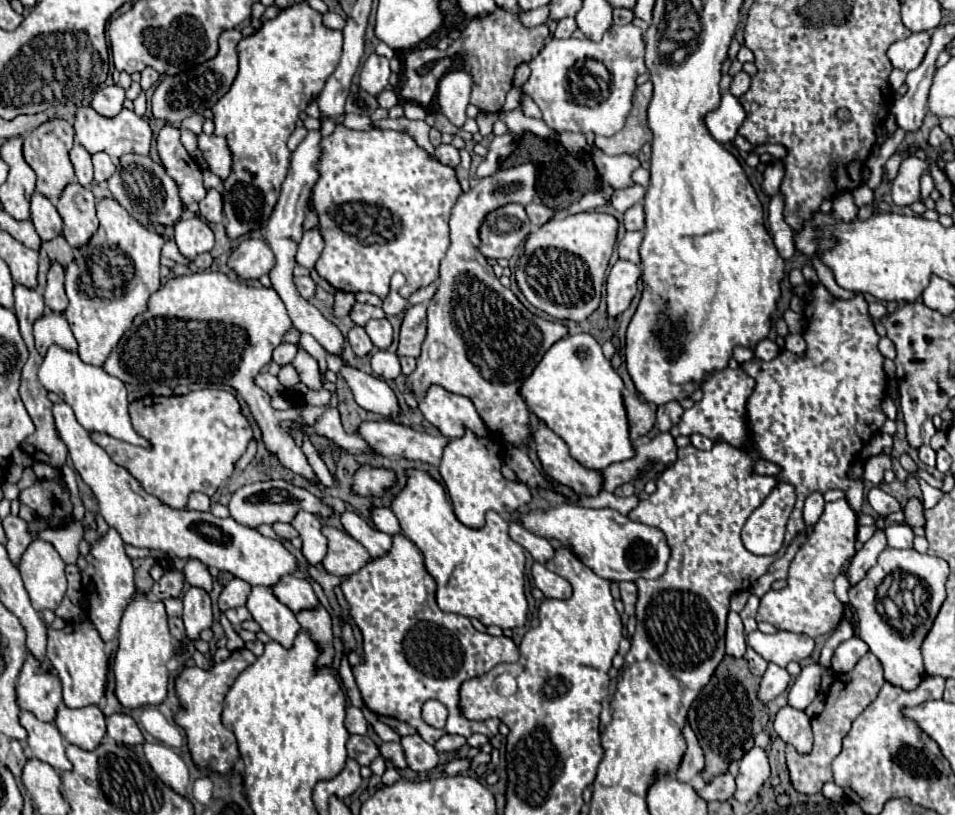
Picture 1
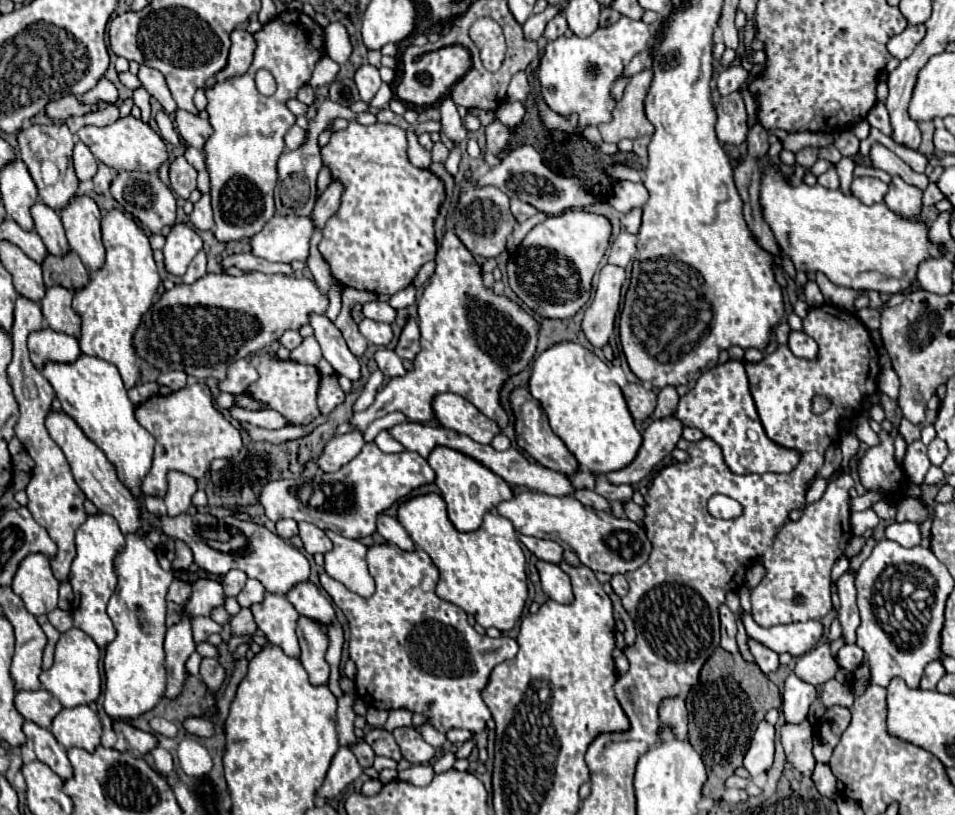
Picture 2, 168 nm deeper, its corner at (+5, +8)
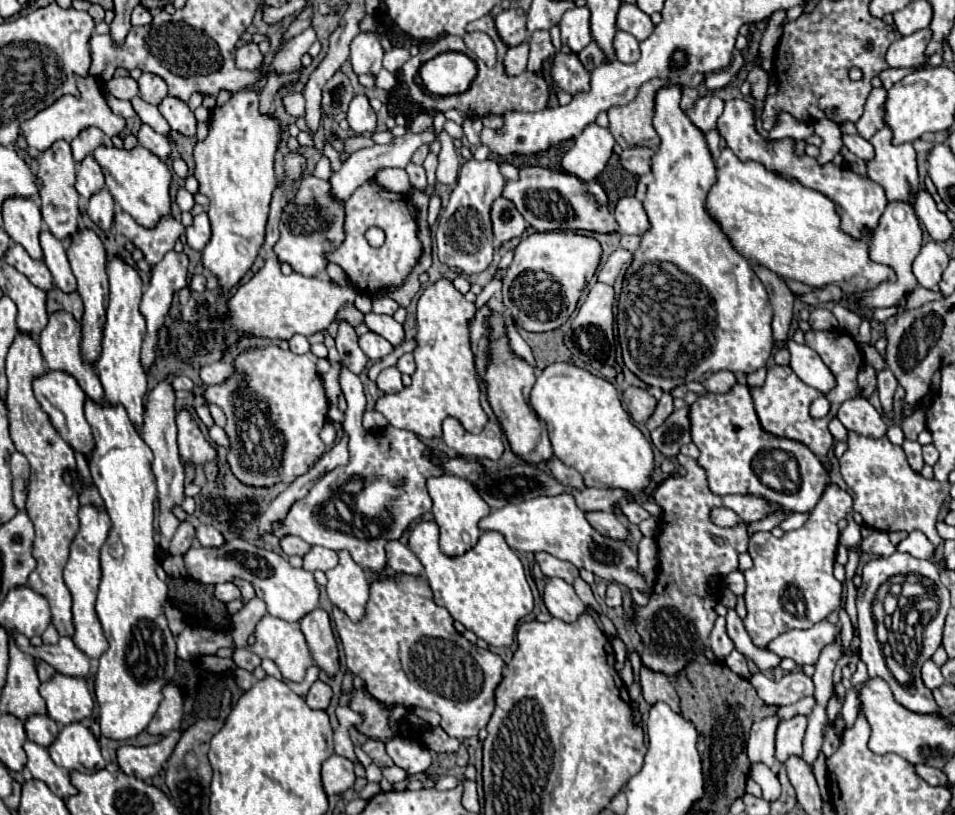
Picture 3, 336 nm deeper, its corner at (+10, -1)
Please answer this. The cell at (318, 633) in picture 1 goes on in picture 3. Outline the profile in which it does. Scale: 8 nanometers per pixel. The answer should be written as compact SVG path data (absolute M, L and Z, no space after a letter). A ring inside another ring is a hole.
M317 679L311 685L311 689L309 689L309 693L307 693L305 699L307 699L307 705L311 709L327 709L327 705L331 701L331 687L325 681Z

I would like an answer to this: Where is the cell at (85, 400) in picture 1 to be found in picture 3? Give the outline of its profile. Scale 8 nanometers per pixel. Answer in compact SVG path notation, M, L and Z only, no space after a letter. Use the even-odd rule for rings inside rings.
M87 397L85 417L95 439L95 447L87 455L87 465L113 523L107 543L101 549L103 579L97 597L97 615L109 649L99 657L95 697L101 713L101 733L109 739L125 741L139 735L149 725L163 699L161 687L173 679L177 661L175 637L163 613L167 585L159 581L155 573L153 503L157 489L151 471L153 453L137 435L125 407Z

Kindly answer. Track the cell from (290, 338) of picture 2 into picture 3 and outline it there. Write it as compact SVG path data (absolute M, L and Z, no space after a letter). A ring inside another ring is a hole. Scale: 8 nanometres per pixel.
M293 335L293 337L289 339L289 349L291 349L293 353L297 353L297 355L309 353L309 341L307 341L307 337L303 337L303 335Z

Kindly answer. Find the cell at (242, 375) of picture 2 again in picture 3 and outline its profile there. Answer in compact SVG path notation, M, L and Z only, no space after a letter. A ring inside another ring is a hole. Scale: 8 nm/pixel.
M217 361L217 363L201 369L201 381L205 387L221 385L221 383L225 383L225 379L229 379L229 375L233 375L233 365L225 363L225 361Z

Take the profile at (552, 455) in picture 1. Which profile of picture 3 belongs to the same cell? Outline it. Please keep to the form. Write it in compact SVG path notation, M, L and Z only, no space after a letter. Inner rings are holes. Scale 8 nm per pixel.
M491 297L489 307L493 311L491 313L491 347L493 347L493 351L491 351L491 365L487 367L487 375L485 375L487 385L489 385L487 387L489 405L491 405L493 413L497 415L499 423L501 423L505 435L507 435L511 451L523 463L549 463L555 457L551 441L547 437L543 421L529 407L529 391L535 383L533 367L511 353L511 347L509 347L509 341L507 341L505 329L503 329L503 319L501 319L501 313L505 311L503 303L497 301L495 297Z

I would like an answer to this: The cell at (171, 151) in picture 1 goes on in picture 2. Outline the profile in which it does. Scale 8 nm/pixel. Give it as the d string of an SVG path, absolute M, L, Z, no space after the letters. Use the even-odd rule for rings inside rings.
M178 156L172 162L170 184L172 184L172 190L184 200L188 200L190 192L196 188L196 170L186 162L184 156Z

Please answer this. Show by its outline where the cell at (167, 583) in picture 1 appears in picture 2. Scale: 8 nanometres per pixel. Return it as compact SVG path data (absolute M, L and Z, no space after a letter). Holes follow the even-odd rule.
M176 540L176 560L172 562L172 568L174 568L174 570L184 570L184 568L188 568L192 562L194 562L194 560L192 560L190 548L188 548L182 540Z

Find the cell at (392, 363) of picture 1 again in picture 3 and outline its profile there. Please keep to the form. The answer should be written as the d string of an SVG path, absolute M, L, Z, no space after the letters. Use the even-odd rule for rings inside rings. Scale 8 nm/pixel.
M397 367L383 369L377 377L377 387L383 393L399 393L403 389L403 383L401 383L401 373L397 371Z

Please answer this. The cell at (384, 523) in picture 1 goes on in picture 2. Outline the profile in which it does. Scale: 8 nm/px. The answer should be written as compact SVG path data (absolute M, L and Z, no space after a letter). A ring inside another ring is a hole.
M382 514L382 518L378 518L378 534L386 542L390 542L390 544L394 544L406 552L414 550L414 542L408 536L408 532L402 528L402 524L396 518L392 518L388 514Z

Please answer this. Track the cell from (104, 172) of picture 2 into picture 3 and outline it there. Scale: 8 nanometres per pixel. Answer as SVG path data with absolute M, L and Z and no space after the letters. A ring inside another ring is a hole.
M107 189L97 191L97 195L91 195L87 215L93 219L95 225L99 225L103 231L111 229L113 213L115 213L115 201L113 201L113 197L109 195Z

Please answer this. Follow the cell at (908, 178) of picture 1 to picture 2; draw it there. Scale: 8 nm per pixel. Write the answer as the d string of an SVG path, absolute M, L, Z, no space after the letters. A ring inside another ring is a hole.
M892 178L884 202L894 214L906 220L916 220L922 212L922 192L906 184L902 178Z

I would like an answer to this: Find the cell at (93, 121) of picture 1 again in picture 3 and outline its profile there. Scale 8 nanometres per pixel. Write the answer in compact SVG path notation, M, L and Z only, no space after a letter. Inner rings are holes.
M135 145L131 151L123 147L97 147L97 151L93 151L93 157L103 169L109 193L113 195L117 205L127 211L137 223L153 227L163 215L169 215L171 171L157 155L153 155L143 145Z

